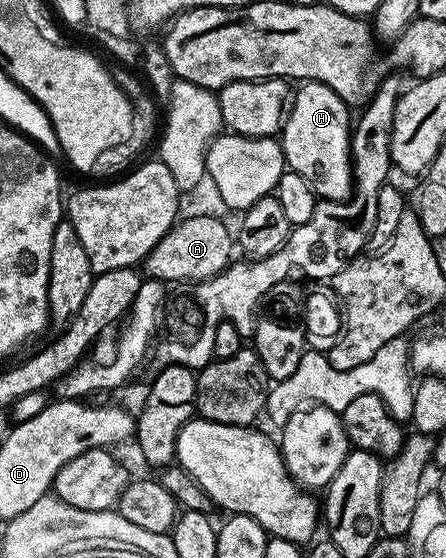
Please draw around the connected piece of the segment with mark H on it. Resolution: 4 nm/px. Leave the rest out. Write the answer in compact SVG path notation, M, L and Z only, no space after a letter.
M307 80L305 83L301 85L302 88L298 93L296 91L292 96L292 107L285 113L285 117L281 124L280 131L280 143L282 145L282 153L284 154L284 158L286 159L286 167L291 172L295 172L296 174L300 174L302 177L310 183L311 190L314 191L315 197L324 199L324 200L348 200L350 199L350 193L354 186L354 170L352 167L352 161L350 159L350 133L352 131L352 116L350 120L350 116L348 113L348 105L343 102L328 86L324 86L318 80Z

